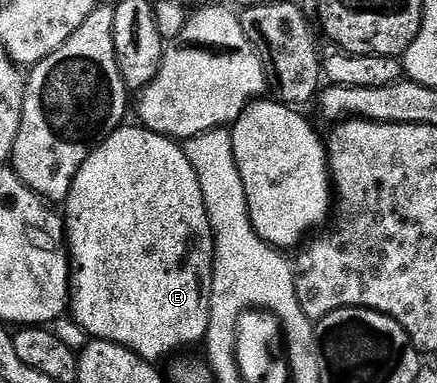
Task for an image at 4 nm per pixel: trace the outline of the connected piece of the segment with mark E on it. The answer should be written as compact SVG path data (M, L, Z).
M142 125L120 126L108 139L102 140L90 157L81 165L73 185L61 207L63 230L69 256L69 315L91 339L104 339L121 345L148 361L160 361L166 355L182 347L202 344L207 337L211 316L211 274L215 268L215 238L211 232L209 213L205 209L205 197L201 197L201 185L193 165L189 165L184 148L176 140L148 131Z

